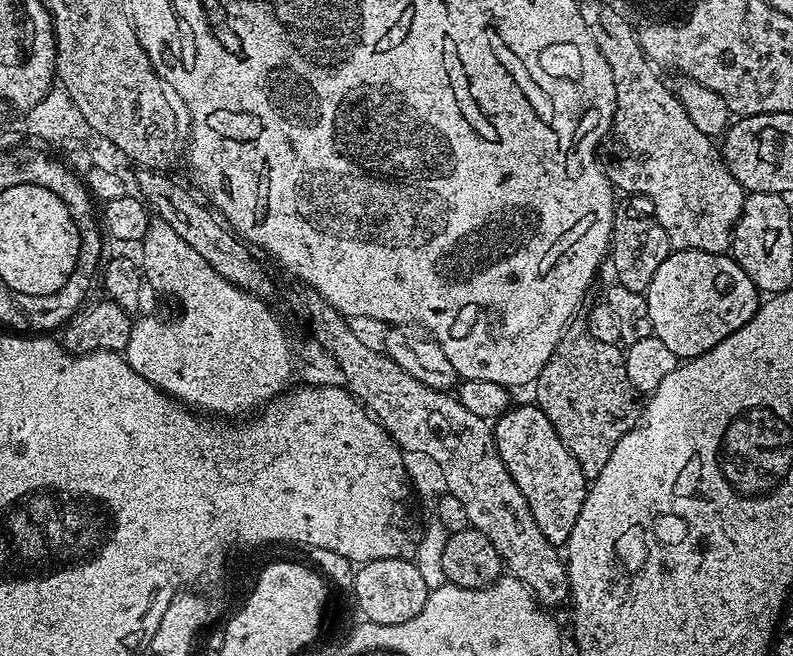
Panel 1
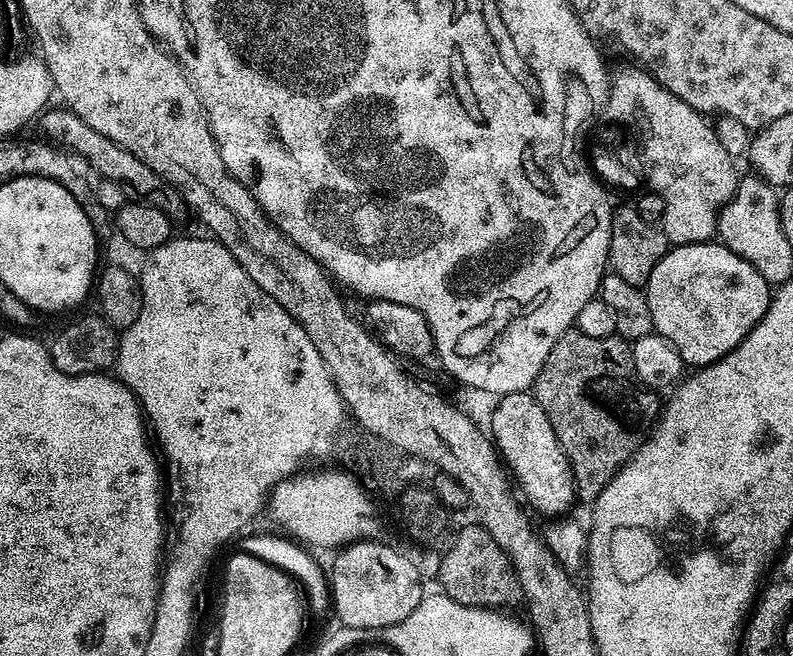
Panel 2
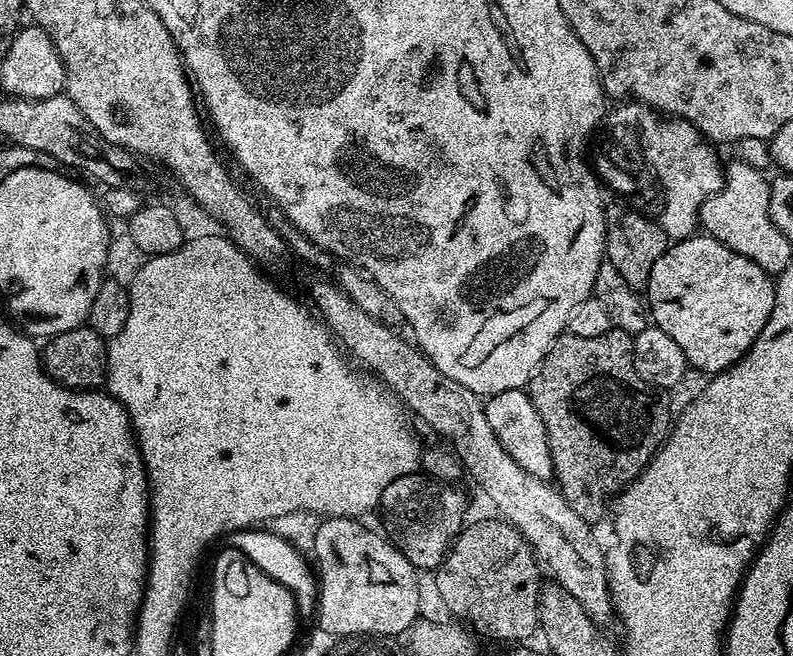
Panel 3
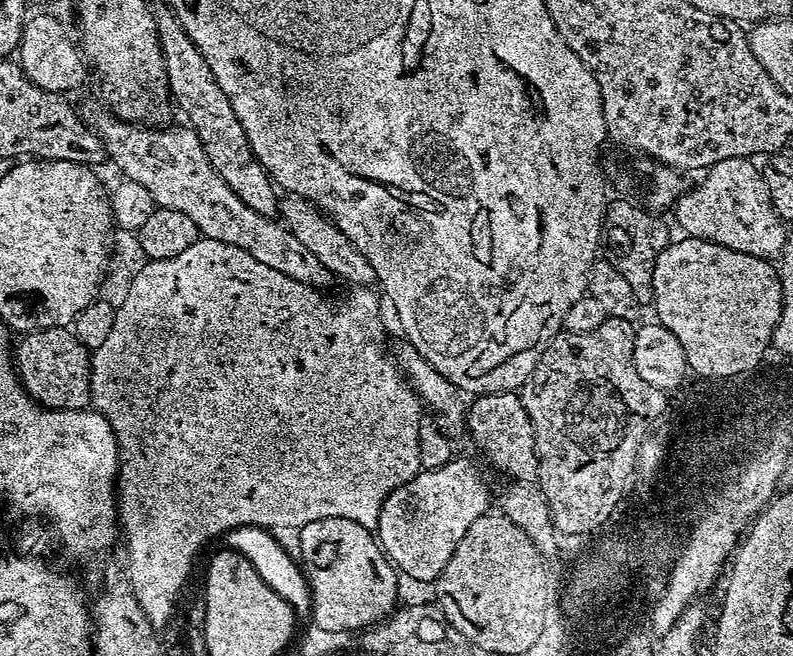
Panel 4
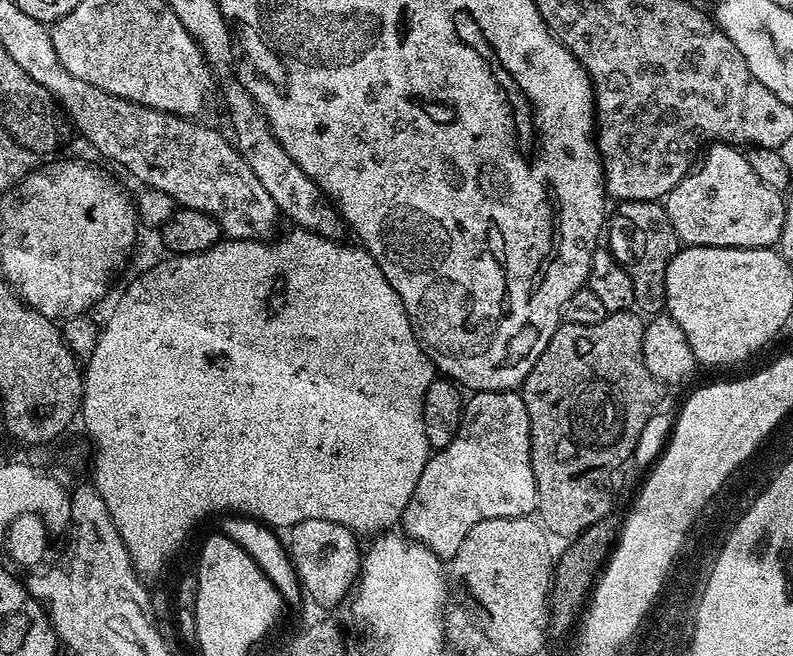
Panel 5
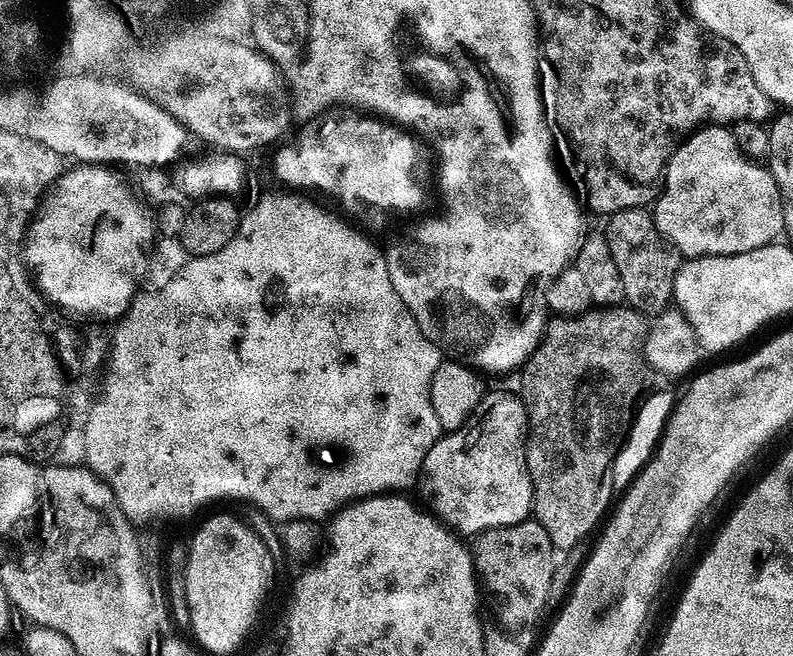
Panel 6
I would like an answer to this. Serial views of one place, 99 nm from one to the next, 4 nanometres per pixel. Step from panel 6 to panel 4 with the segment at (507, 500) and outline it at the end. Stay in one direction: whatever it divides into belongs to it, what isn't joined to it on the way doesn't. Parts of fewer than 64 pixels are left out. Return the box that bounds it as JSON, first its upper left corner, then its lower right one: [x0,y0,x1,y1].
[374,391,536,584]

